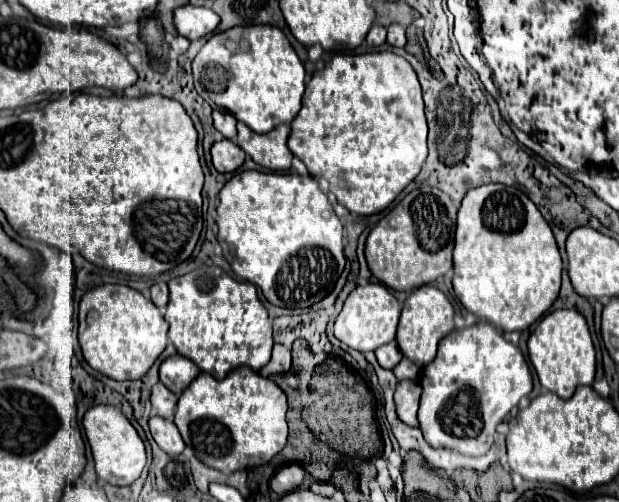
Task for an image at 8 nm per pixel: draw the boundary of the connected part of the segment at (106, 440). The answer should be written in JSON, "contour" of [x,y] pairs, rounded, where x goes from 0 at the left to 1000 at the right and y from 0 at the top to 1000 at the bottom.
{"contour":[[[176,805],[150,809],[134,829],[134,853],[137,853],[137,869],[144,876],[147,900],[150,900],[157,948],[166,960],[176,960],[186,968],[215,964],[234,928],[234,888],[228,880],[221,857],[195,825],[195,817],[189,817],[186,809],[176,809]]]}

